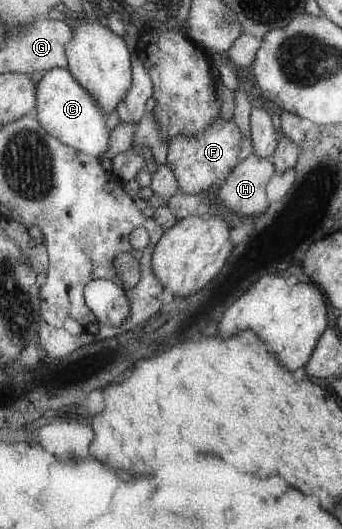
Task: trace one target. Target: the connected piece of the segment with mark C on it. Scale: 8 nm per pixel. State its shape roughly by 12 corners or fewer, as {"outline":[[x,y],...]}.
{"outline":[[68,69],[36,84],[33,115],[61,144],[97,158],[105,115]]}

